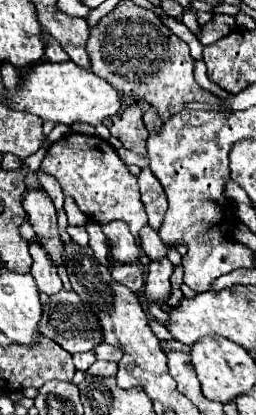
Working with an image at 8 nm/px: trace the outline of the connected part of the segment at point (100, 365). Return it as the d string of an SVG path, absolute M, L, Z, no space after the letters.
M96 360L90 368L88 374L92 376L116 376L118 364L116 362L106 362L106 360Z

